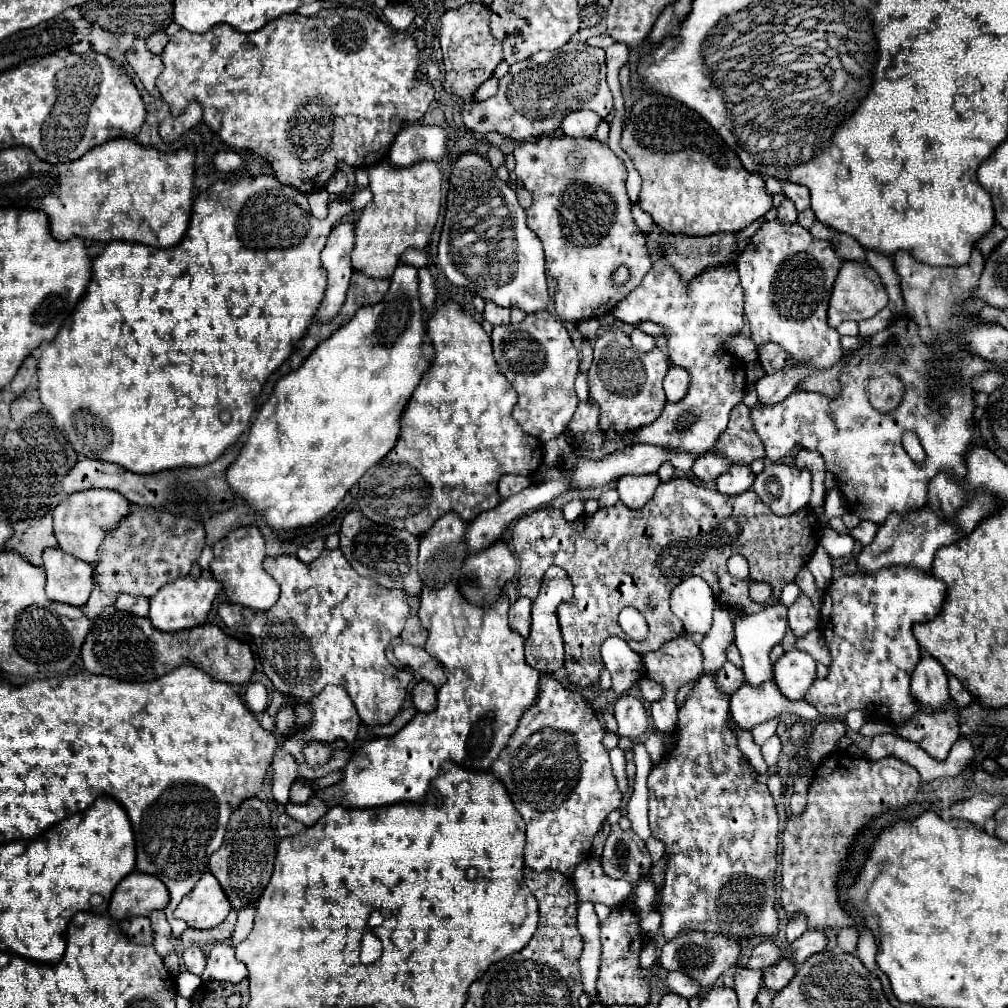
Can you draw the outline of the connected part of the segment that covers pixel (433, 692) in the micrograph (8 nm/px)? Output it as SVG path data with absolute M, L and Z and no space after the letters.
M427 681L417 683L415 689L413 689L413 703L423 713L433 711L435 705L437 705L437 689Z

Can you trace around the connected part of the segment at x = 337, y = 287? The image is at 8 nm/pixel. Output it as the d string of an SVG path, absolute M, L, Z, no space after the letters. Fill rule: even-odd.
M339 223L327 239L327 245L321 253L321 263L327 271L327 289L325 297L313 317L313 323L331 321L345 303L345 293L349 289L351 279L351 249L353 249L353 223Z

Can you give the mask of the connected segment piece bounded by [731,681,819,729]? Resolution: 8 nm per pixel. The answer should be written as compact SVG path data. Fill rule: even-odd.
M767 681L759 687L751 687L745 683L731 695L731 719L743 729L751 729L757 723L779 717L785 711L805 721L813 721L819 717L817 709L805 699L789 701L785 695L781 695L775 681Z

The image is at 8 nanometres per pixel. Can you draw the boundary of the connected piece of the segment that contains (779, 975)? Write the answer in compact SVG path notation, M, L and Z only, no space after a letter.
M781 959L777 965L773 965L765 971L763 981L765 981L765 987L781 991L793 977L795 977L795 965L787 959Z

